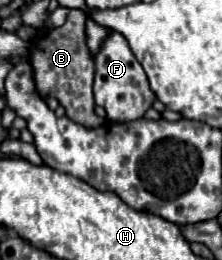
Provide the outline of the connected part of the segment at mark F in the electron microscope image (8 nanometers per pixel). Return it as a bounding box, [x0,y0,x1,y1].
[93,32,157,122]

